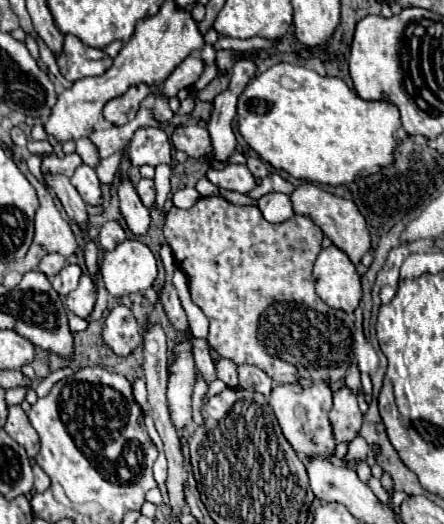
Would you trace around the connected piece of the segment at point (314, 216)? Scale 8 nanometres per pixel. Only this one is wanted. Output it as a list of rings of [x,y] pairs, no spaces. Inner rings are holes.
[[[302,183],[300,187],[296,187],[294,193],[290,195],[290,199],[294,203],[296,215],[310,217],[324,231],[324,235],[330,237],[332,243],[350,257],[350,261],[354,265],[360,263],[362,255],[370,249],[370,233],[366,227],[366,219],[362,217],[362,213],[356,209],[356,205],[352,201],[336,197],[336,195],[320,189],[318,185],[312,185],[312,183]]]

